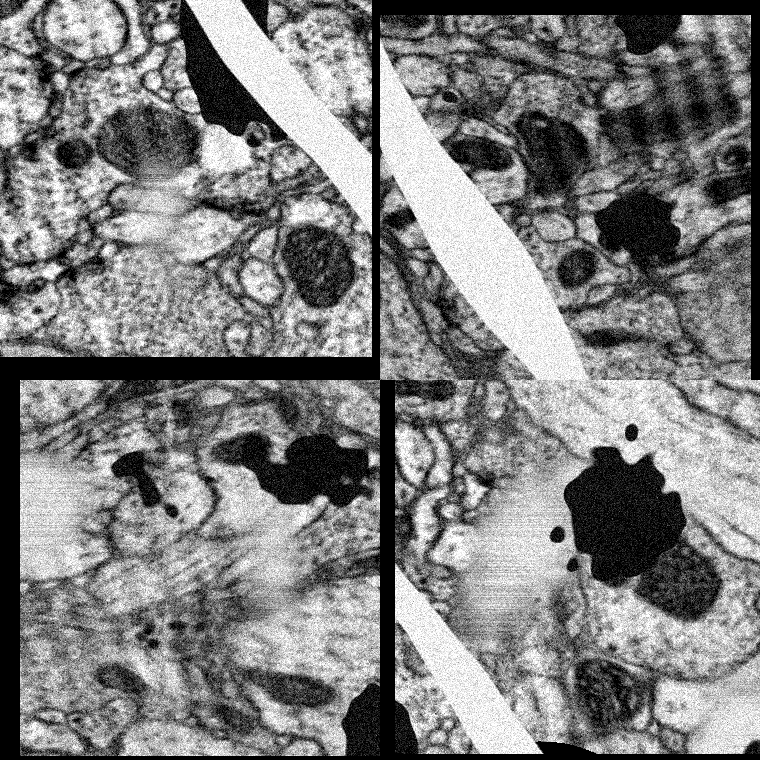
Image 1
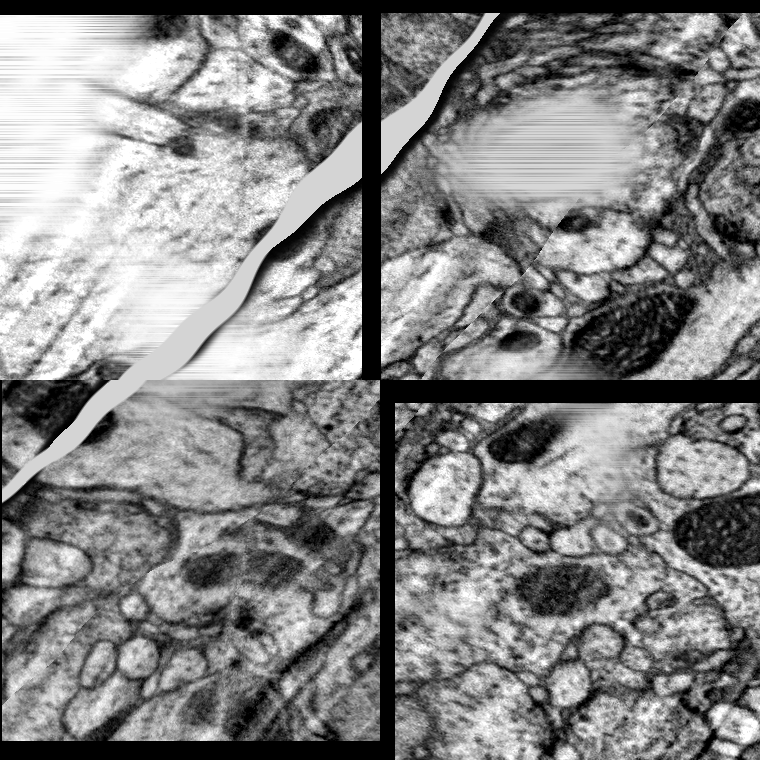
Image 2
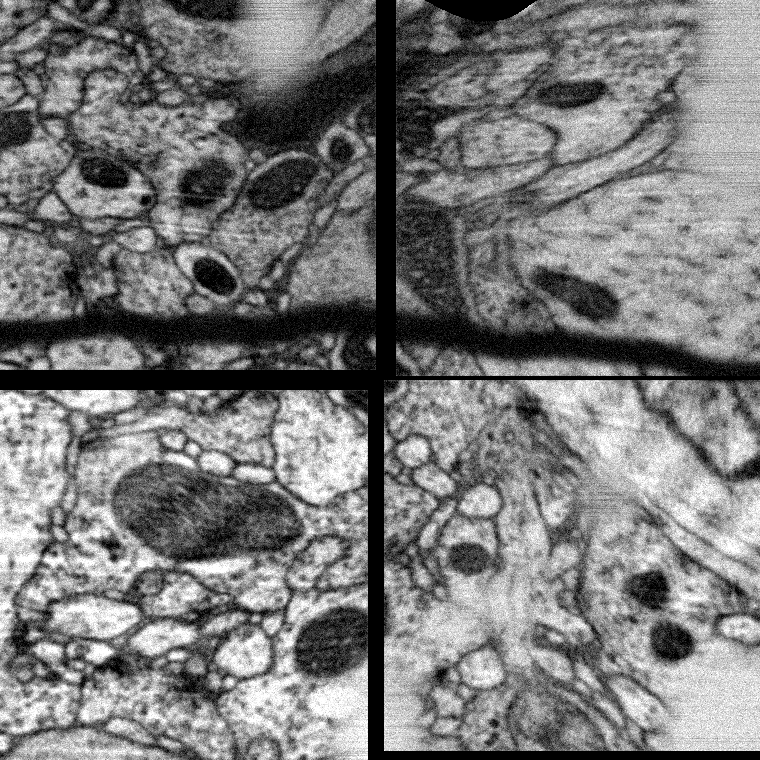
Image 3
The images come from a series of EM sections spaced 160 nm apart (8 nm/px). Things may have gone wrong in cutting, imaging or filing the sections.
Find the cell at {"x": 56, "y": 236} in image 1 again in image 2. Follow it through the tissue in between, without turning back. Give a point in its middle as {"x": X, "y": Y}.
{"x": 513, "y": 607}

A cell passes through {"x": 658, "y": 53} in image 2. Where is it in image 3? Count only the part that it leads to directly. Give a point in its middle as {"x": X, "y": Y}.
{"x": 65, "y": 68}

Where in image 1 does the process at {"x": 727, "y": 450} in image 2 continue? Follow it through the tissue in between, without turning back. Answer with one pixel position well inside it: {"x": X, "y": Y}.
{"x": 86, "y": 24}

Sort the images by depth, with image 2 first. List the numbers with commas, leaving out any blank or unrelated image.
2, 3, 1

